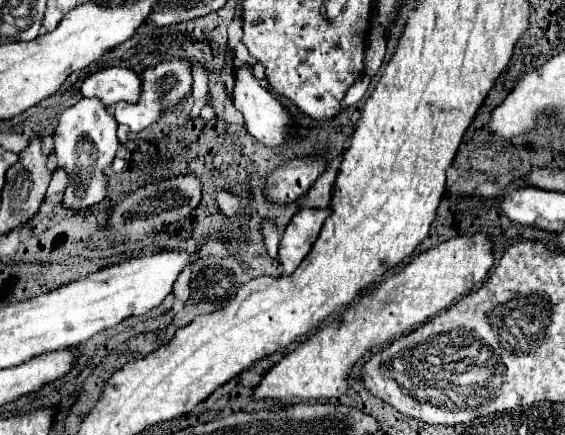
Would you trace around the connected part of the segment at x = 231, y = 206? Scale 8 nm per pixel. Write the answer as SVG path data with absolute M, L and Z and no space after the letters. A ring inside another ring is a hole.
M218 192L216 200L226 216L234 216L238 212L238 200L234 196L228 196L228 192Z

